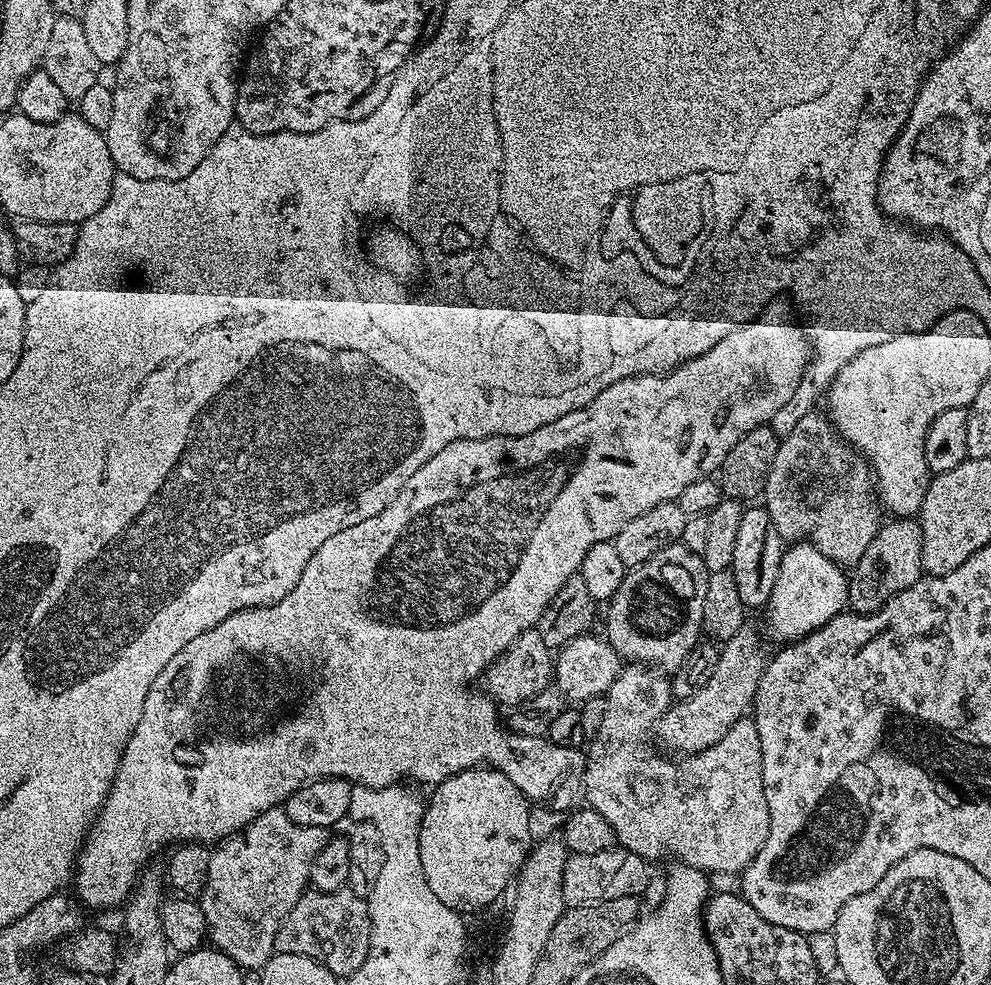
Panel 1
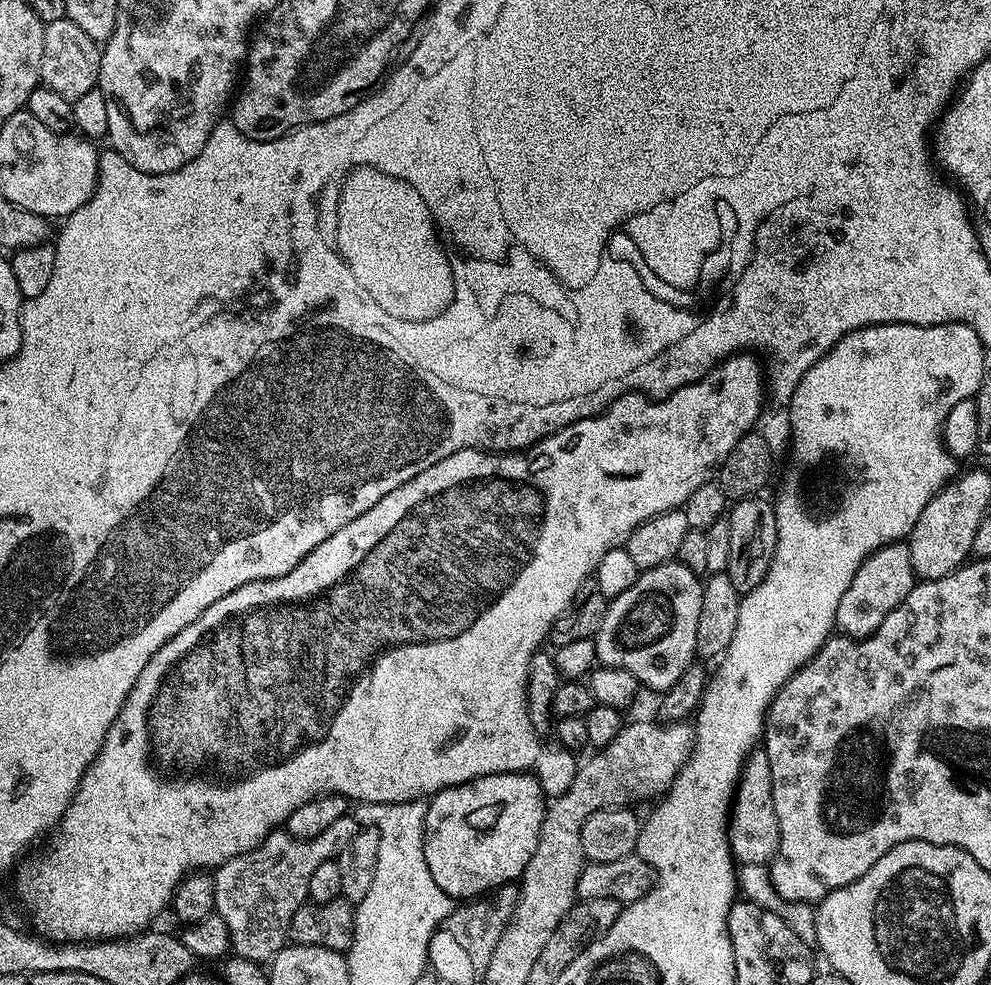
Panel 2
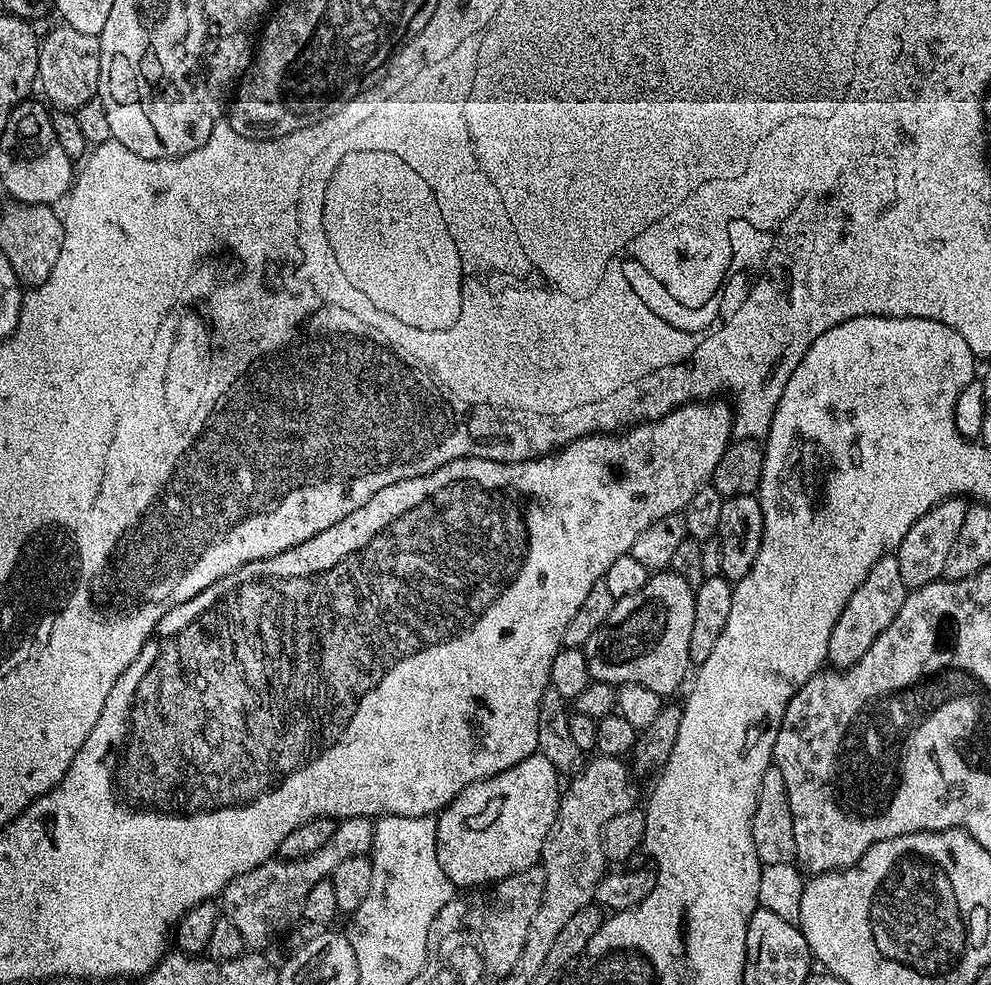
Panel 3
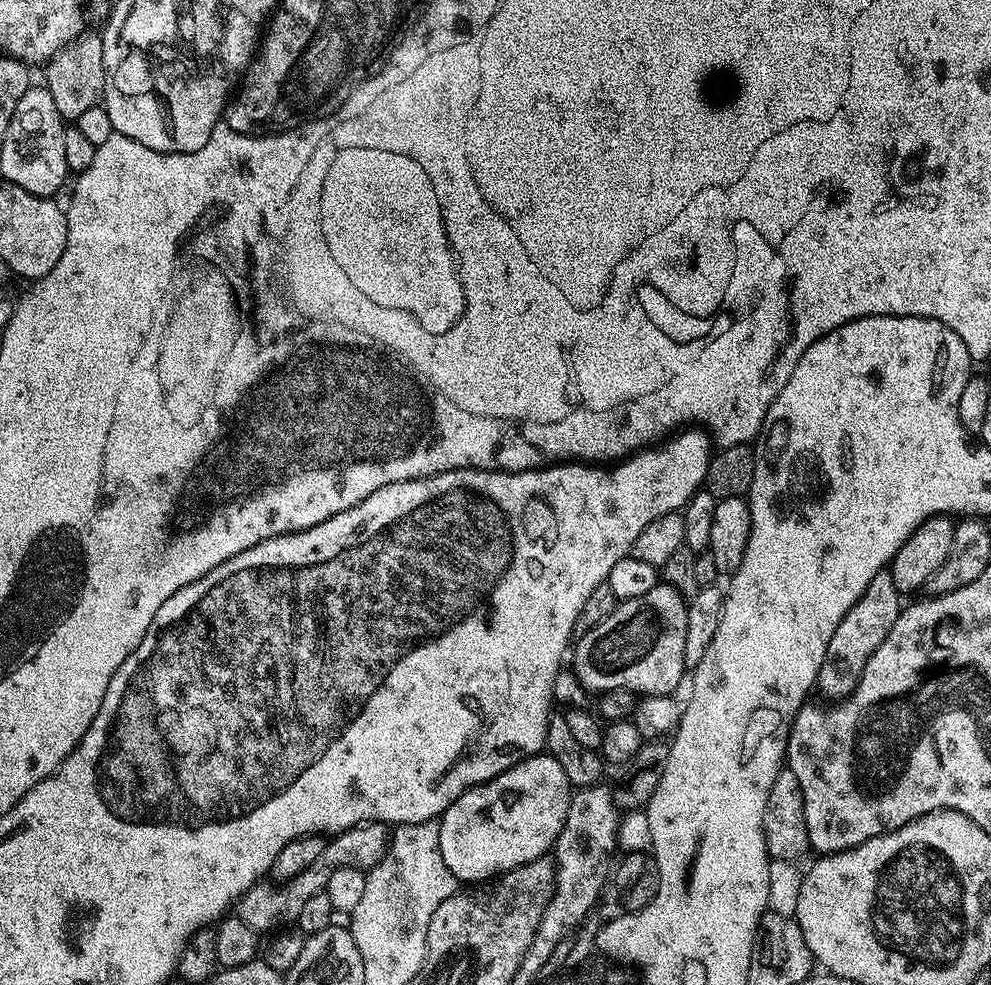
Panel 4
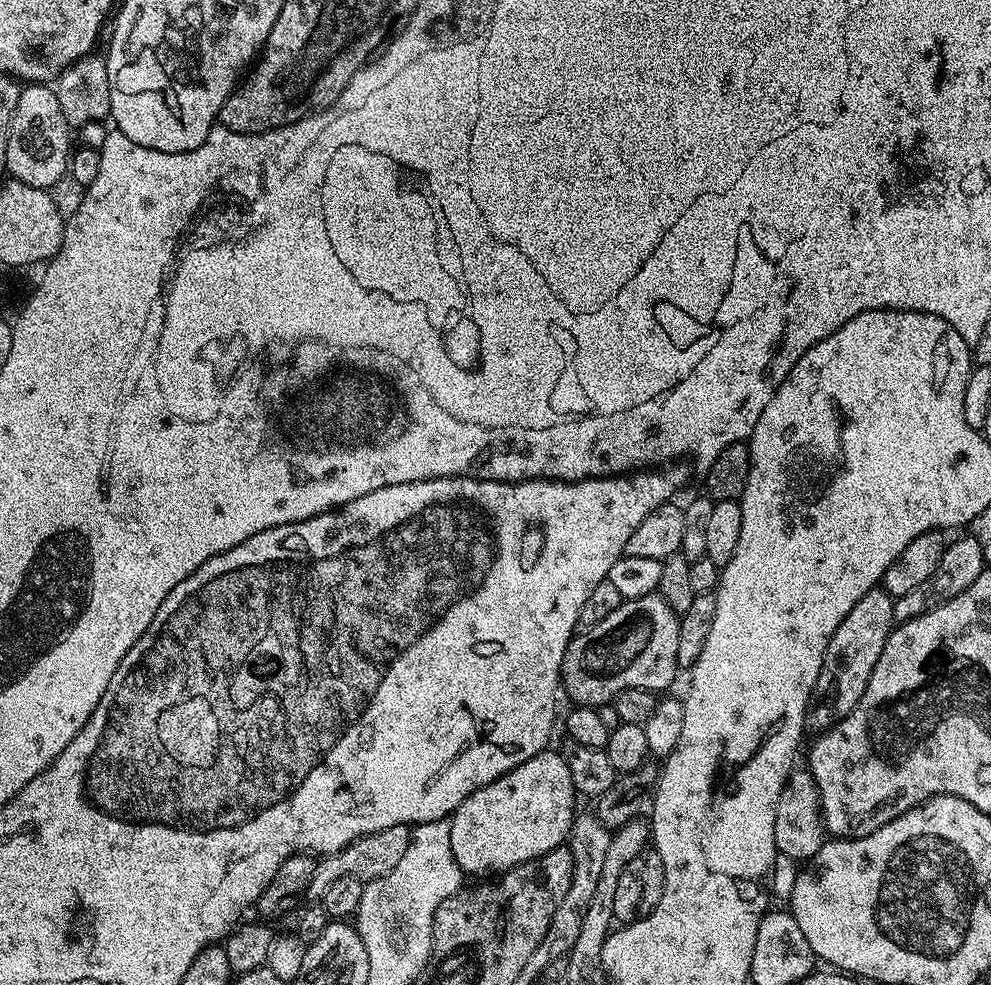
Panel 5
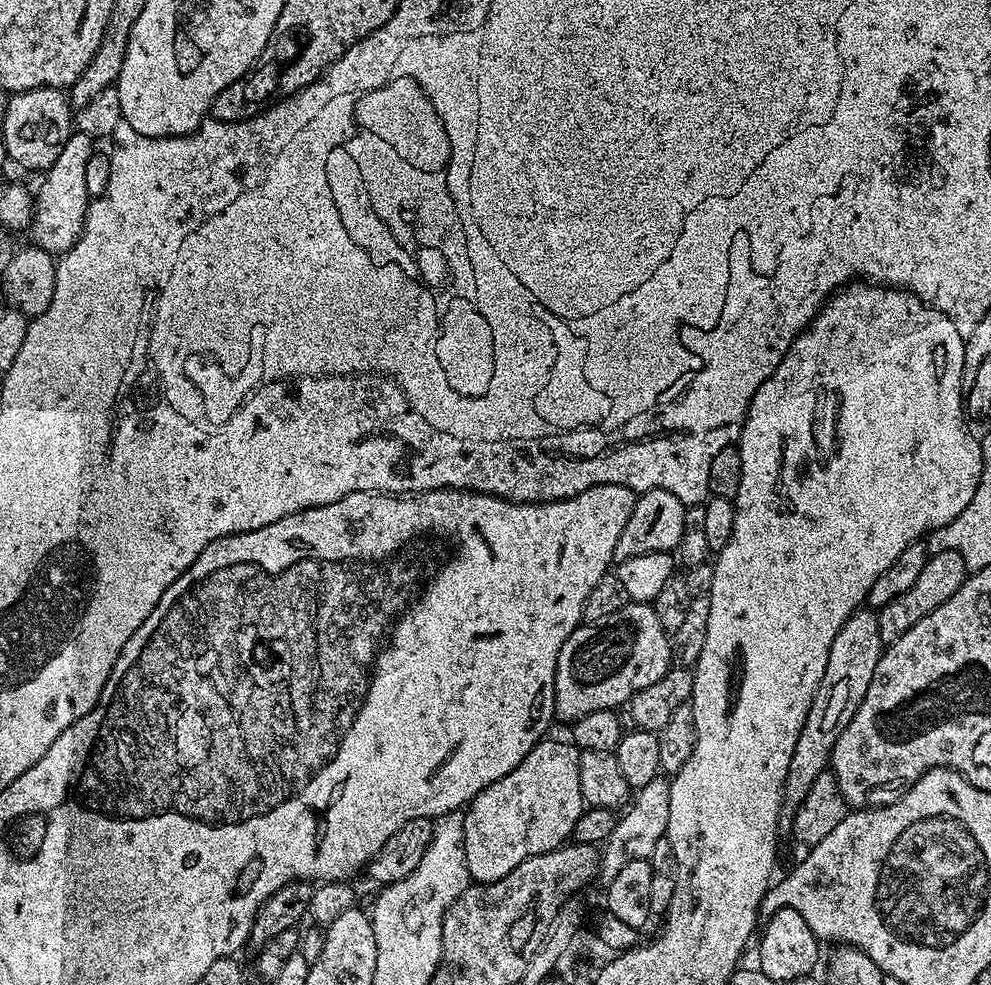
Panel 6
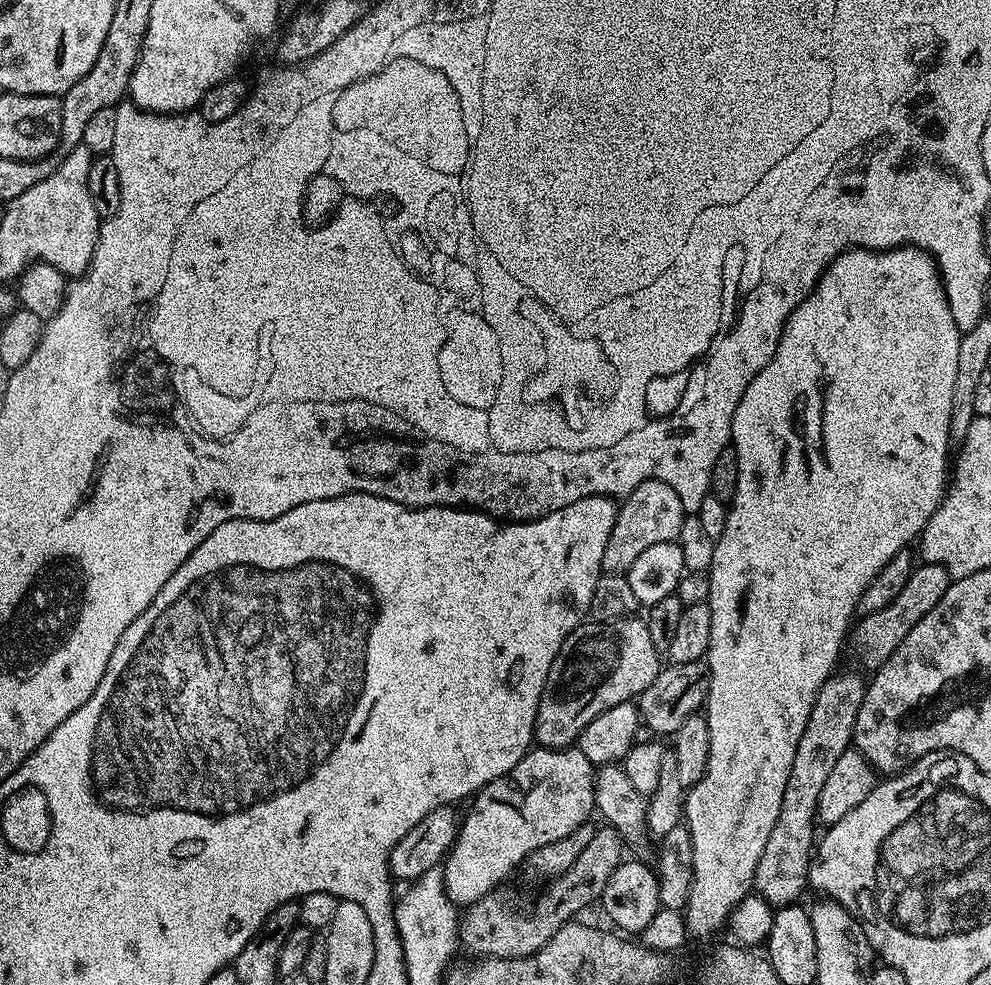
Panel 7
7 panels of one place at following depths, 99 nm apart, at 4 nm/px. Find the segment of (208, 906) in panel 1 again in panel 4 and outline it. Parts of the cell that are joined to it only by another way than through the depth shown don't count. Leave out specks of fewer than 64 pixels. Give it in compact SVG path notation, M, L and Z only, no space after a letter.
M375 822L371 824L355 824L353 828L347 828L345 832L337 832L325 843L322 854L306 866L300 874L290 878L287 882L257 882L251 888L247 888L235 905L234 912L246 922L257 934L264 934L271 928L283 929L291 925L302 911L302 905L310 899L310 894L318 894L324 890L330 874L335 868L342 866L354 866L355 868L370 869L384 857L388 851L390 832L383 824Z

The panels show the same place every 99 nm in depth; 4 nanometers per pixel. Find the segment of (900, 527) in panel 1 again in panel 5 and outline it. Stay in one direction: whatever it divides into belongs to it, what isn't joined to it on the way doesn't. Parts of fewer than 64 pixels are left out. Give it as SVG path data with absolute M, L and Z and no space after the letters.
M877 586L858 598L854 610L842 618L842 626L834 630L834 638L826 646L822 670L818 674L816 691L812 693L806 724L819 734L832 727L841 716L848 716L862 698L866 682L882 654L894 627L894 597Z

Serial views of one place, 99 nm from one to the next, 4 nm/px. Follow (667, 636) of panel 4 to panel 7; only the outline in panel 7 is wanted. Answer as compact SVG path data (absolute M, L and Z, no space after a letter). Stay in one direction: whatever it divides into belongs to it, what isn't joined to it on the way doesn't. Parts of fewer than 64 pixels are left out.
M643 619L581 623L569 632L550 666L534 722L535 743L542 748L575 745L586 722L618 702L635 701L654 682L661 667L661 653L650 642L650 630Z

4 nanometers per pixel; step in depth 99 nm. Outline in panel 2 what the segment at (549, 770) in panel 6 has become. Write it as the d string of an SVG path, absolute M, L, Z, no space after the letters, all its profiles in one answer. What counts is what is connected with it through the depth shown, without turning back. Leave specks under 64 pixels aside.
M499 772L493 776L480 776L476 780L471 780L465 784L455 784L452 788L443 788L427 801L428 809L424 819L424 853L426 854L426 866L430 866L430 875L434 882L447 896L451 896L453 901L467 902L473 898L479 898L491 893L497 888L503 888L506 884L519 881L523 876L530 858L534 858L534 846L538 846L538 834L544 821L544 810L546 807L546 797L544 789L540 786L540 781L535 775L528 772Z

